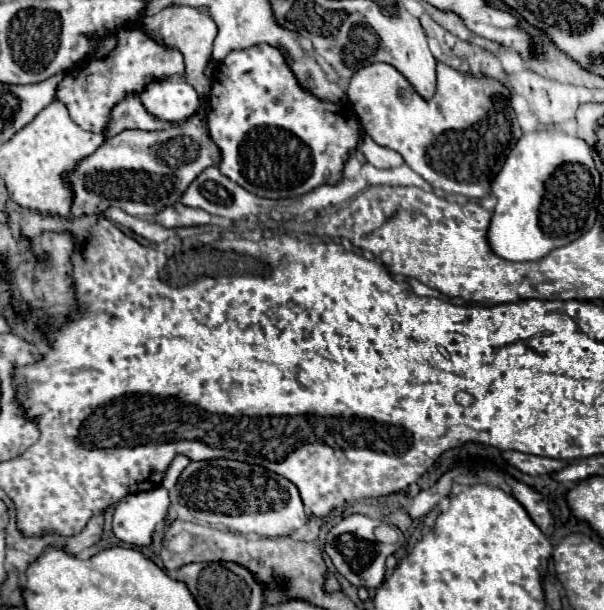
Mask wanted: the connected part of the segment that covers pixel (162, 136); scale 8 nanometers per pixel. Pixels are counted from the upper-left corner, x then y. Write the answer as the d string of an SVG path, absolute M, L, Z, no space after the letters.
M196 112L188 120L166 128L166 130L122 130L120 134L106 138L104 144L90 156L82 158L76 168L68 174L68 184L72 188L72 208L70 214L74 218L84 216L84 214L98 214L104 212L110 206L116 206L130 216L152 216L154 212L162 210L164 206L176 204L182 196L182 192L188 188L190 180L198 176L208 166L216 166L220 162L220 150L212 142L206 126L206 118L202 112Z

